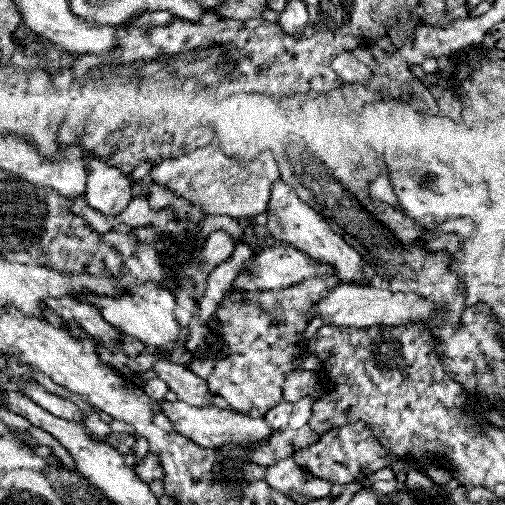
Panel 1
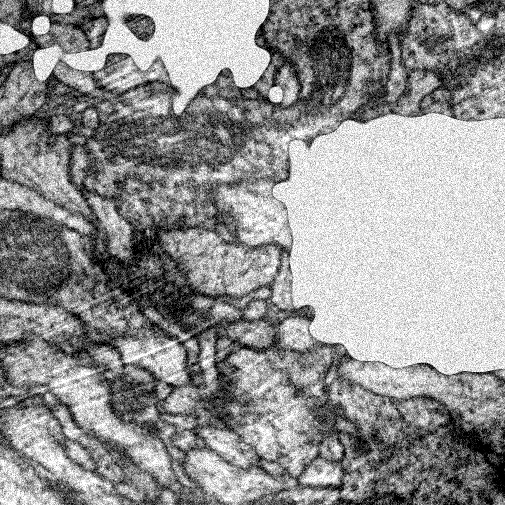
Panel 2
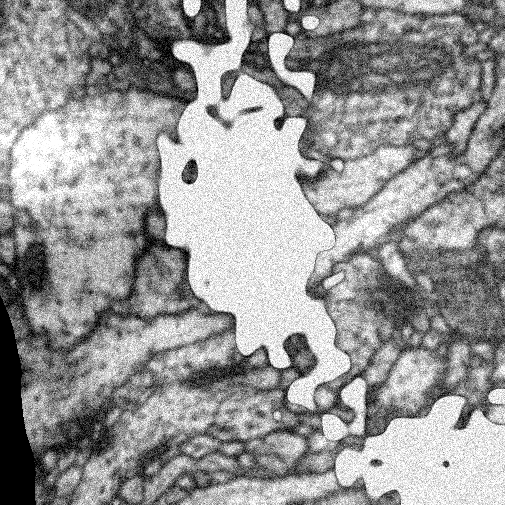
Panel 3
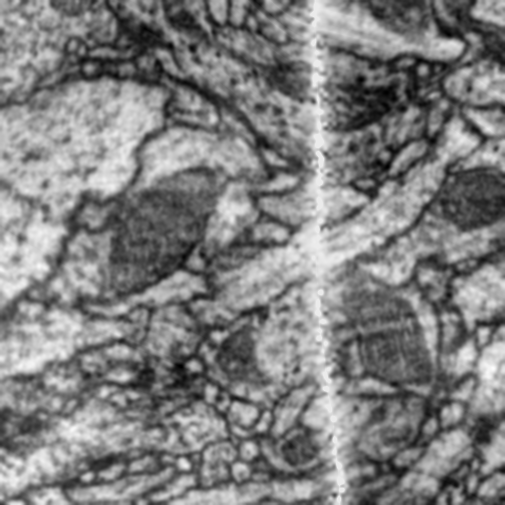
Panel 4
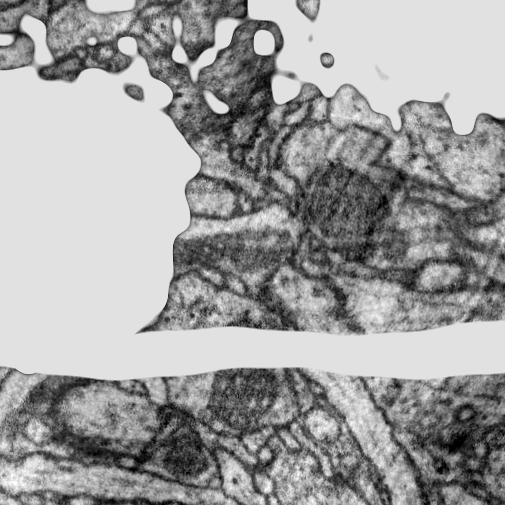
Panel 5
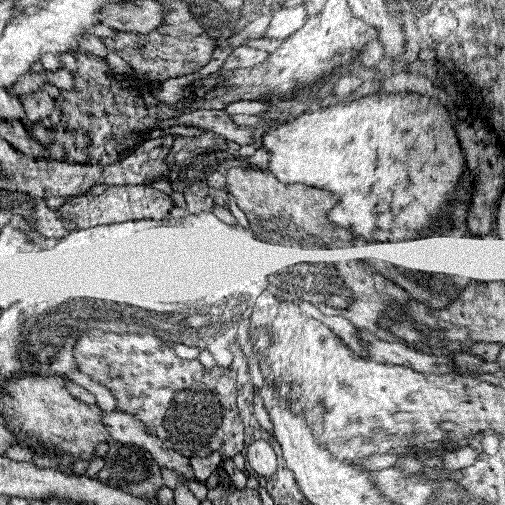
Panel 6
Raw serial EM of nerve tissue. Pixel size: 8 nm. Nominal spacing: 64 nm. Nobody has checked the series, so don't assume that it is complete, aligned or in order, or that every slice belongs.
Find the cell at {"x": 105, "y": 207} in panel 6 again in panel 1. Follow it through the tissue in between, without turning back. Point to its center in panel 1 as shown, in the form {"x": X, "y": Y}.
{"x": 243, "y": 190}

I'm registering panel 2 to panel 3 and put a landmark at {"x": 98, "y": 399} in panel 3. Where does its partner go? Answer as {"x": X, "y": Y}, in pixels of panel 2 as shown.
{"x": 504, "y": 434}

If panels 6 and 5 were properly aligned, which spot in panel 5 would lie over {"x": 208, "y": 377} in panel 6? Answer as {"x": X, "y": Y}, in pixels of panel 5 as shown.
{"x": 250, "y": 316}

